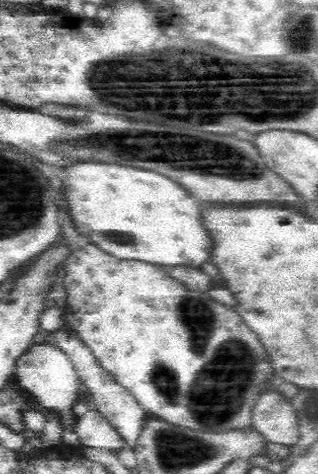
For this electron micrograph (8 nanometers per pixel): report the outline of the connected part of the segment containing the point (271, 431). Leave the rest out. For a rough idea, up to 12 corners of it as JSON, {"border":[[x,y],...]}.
{"border":[[264,393],[251,425],[270,443],[297,446],[302,428],[291,399]]}

